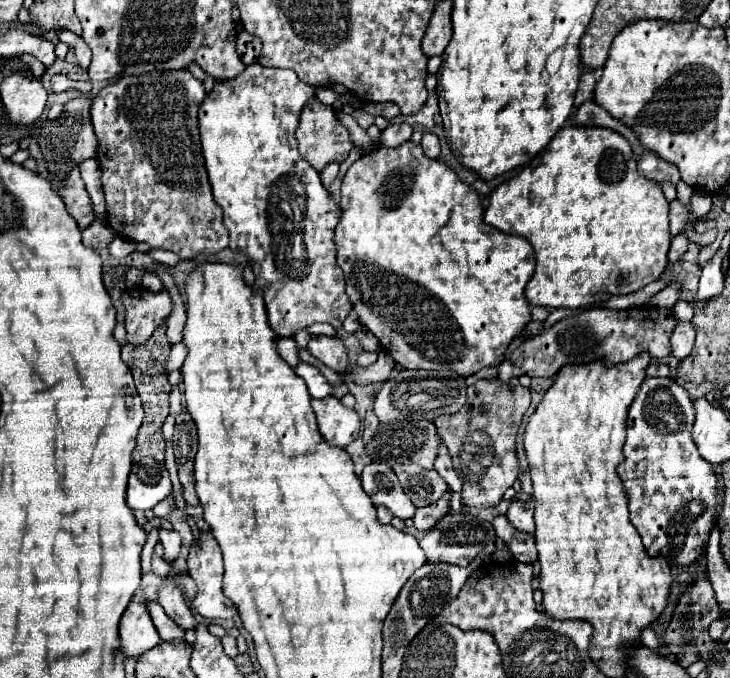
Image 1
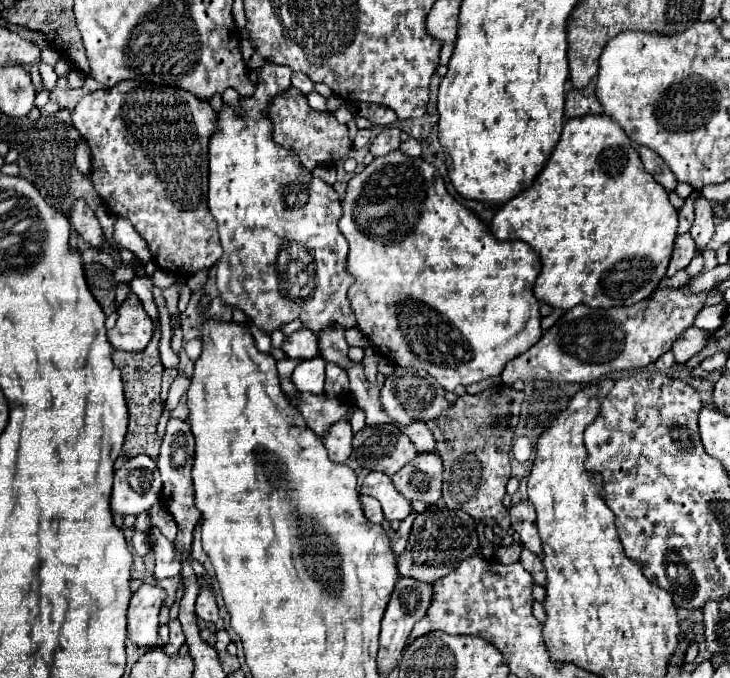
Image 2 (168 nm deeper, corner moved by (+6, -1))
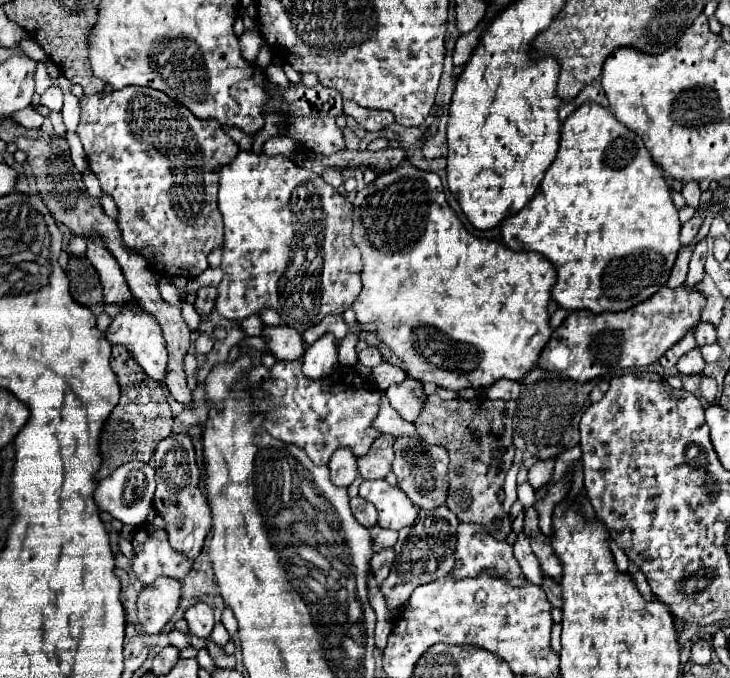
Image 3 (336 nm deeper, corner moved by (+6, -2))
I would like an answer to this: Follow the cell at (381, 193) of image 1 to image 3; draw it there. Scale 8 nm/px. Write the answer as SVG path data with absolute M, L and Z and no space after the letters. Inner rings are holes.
M403 163L391 171L379 173L377 179L369 185L365 185L361 191L357 191L355 201L353 201L353 241L357 243L357 249L361 251L361 259L363 259L363 269L361 269L361 281L363 281L363 289L357 295L357 299L353 301L351 309L357 315L357 321L361 325L373 325L375 327L375 335L405 363L407 373L415 379L421 381L429 381L435 383L443 389L453 389L453 391L461 391L467 387L479 389L479 387L489 387L499 379L513 379L519 381L523 379L535 365L537 365L537 357L541 353L541 349L545 347L545 343L551 337L551 327L549 327L549 315L547 315L547 303L551 297L551 287L557 279L555 267L539 253L533 251L511 251L509 247L497 243L497 241L489 241L489 239L479 239L475 235L471 235L463 223L459 221L459 217L455 215L455 211L449 207L445 193L443 193L443 185L437 173L433 171L417 171L417 167L413 167L411 163Z

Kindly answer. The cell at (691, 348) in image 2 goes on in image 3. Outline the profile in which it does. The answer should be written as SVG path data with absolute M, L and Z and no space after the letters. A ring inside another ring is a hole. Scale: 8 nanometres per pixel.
M699 347L691 349L689 353L685 353L685 357L681 357L679 363L677 363L679 373L685 373L685 375L701 373L703 367L705 367L705 361L703 361L703 357L701 357L701 349L699 349Z

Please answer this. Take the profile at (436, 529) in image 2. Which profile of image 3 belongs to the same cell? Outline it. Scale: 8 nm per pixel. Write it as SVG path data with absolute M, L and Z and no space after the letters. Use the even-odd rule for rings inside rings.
M441 505L431 511L421 509L415 523L399 531L399 541L395 543L395 563L389 577L381 585L389 609L405 605L415 587L431 583L435 579L443 579L453 571L459 525L461 523L457 515L453 515L445 505Z

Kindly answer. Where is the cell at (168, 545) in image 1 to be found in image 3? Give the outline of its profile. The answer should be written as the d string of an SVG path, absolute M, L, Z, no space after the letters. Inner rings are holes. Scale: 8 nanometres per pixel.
M149 523L135 535L133 547L135 559L131 561L131 565L137 579L145 585L153 583L153 579L157 577L183 579L193 565L191 559L173 551L165 529L157 529Z

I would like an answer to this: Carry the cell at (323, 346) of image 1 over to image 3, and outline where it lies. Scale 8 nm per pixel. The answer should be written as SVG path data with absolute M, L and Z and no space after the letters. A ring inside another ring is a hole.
M279 325L279 327L265 327L263 333L267 337L267 347L275 355L275 359L293 361L305 355L305 341L301 339L301 333L297 329Z

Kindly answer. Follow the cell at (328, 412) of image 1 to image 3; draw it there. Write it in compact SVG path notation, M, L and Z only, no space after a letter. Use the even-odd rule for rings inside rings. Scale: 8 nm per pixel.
M339 447L331 459L329 459L329 469L331 469L331 481L343 487L349 487L353 479L357 477L357 457L347 451L347 447Z

